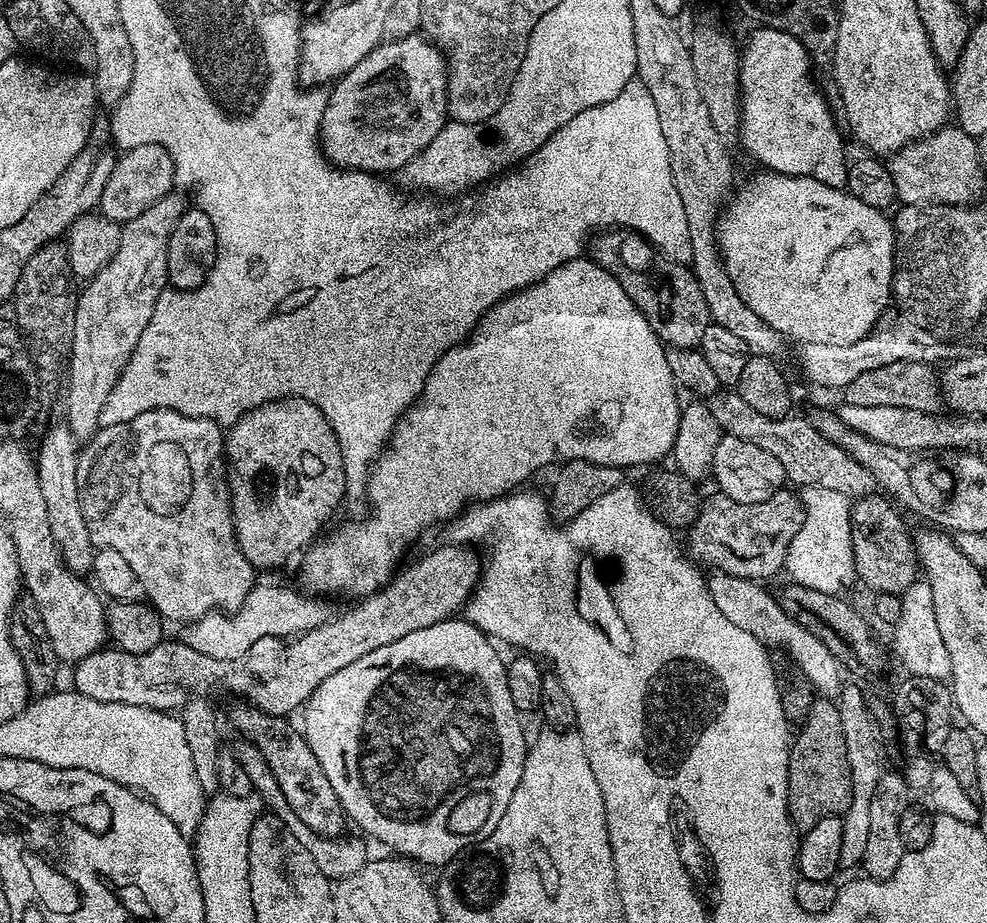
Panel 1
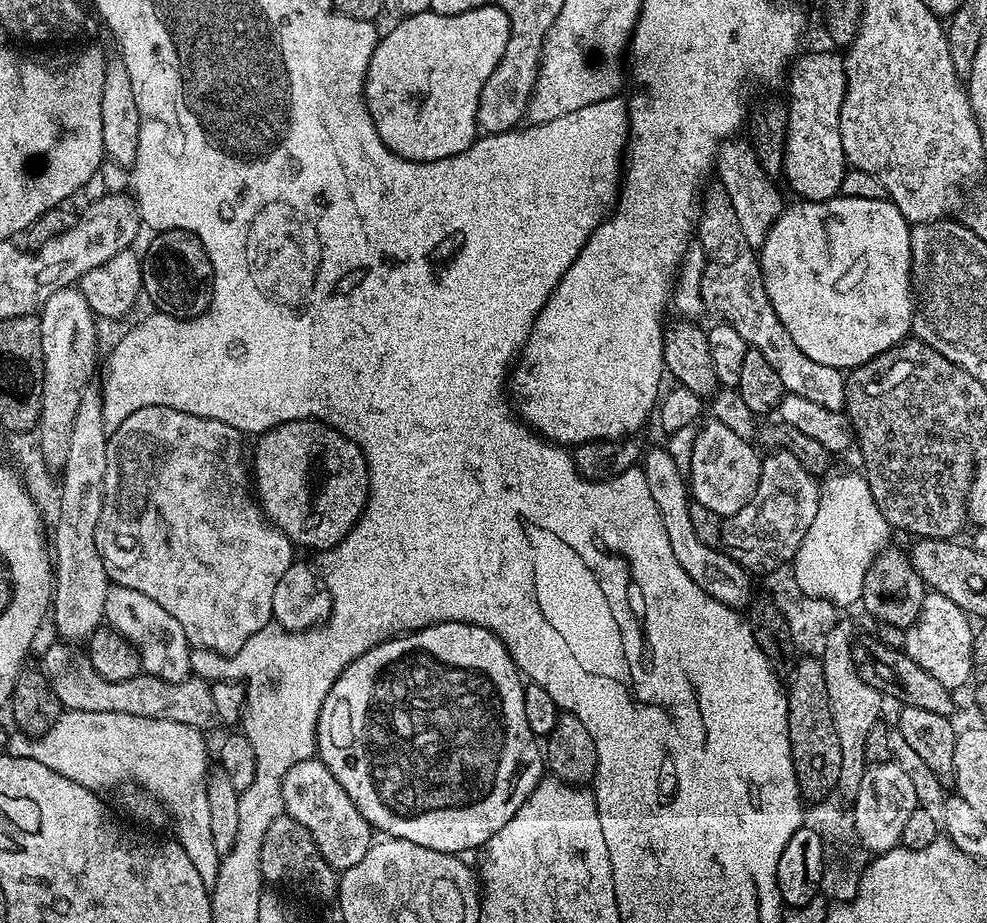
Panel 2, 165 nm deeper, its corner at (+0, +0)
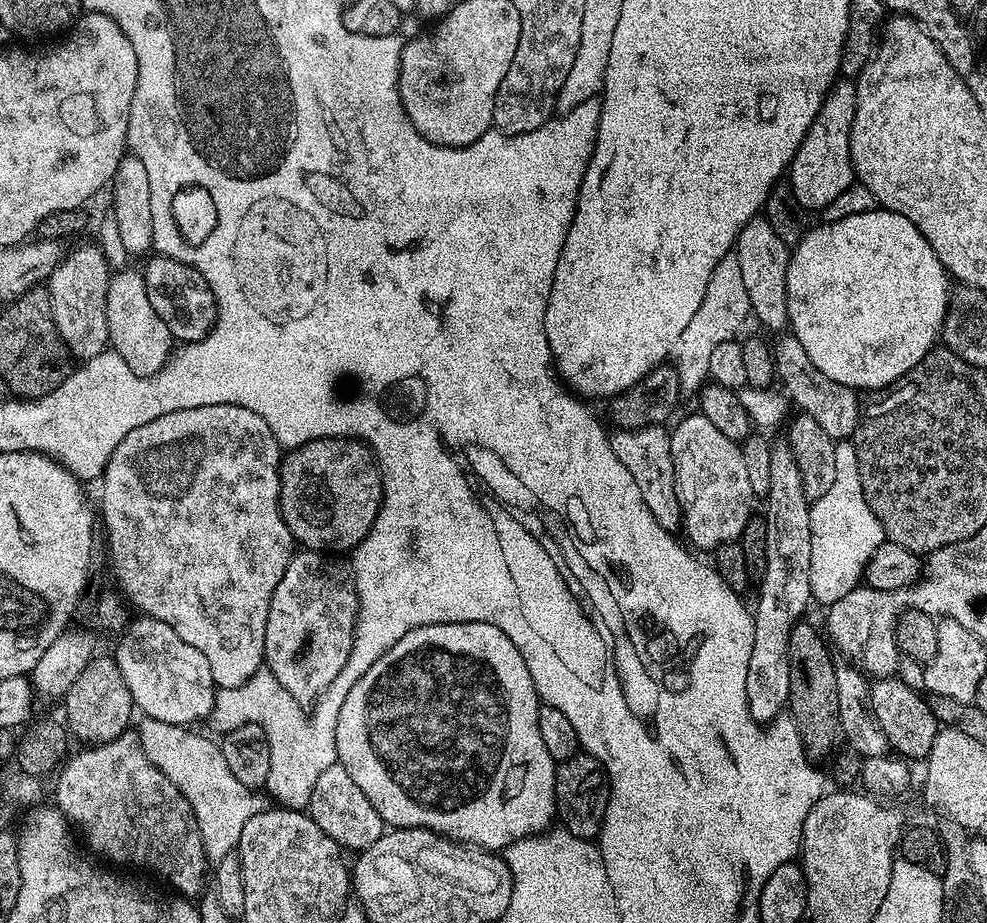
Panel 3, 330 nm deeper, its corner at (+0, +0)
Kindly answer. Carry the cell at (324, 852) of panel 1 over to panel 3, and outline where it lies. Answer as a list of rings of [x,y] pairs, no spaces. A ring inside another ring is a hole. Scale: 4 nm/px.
[[[339,762],[330,766],[330,770],[325,770],[318,782],[314,782],[314,790],[310,794],[306,811],[314,822],[318,822],[318,827],[325,834],[330,834],[330,838],[334,838],[334,842],[344,850],[368,848],[374,842],[378,842],[378,838],[382,838],[386,831],[384,819],[380,817],[378,810],[374,810],[370,798],[362,794],[362,789],[354,783],[350,774],[346,774]]]

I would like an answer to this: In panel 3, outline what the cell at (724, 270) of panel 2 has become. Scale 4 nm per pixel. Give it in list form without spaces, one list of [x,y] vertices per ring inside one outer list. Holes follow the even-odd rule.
[[[794,338],[787,339],[774,344],[776,374],[779,383],[784,383],[783,391],[787,399],[795,407],[797,404],[803,415],[814,418],[814,422],[818,422],[818,426],[822,426],[822,430],[826,430],[826,434],[830,434],[832,440],[847,441],[856,433],[856,427],[860,424],[862,400],[856,397],[859,396],[857,389],[842,386],[842,382],[834,382],[826,378],[826,374],[822,374],[822,370],[818,370],[818,366],[810,362],[806,350],[802,350],[802,342]]]

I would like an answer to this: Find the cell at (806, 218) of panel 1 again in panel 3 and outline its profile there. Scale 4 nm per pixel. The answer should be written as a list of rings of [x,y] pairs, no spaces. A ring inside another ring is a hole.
[[[877,206],[874,210],[870,210],[866,214],[853,214],[852,217],[842,218],[838,222],[820,222],[817,228],[809,227],[807,231],[805,231],[803,238],[791,249],[788,257],[788,269],[786,270],[786,298],[788,299],[788,323],[790,325],[790,332],[795,340],[802,342],[802,350],[806,350],[810,362],[814,362],[814,366],[818,366],[818,370],[822,370],[822,374],[826,374],[826,378],[830,378],[834,382],[842,382],[842,386],[850,386],[857,390],[863,390],[863,388],[880,388],[876,390],[884,390],[904,377],[907,372],[914,370],[914,366],[918,366],[918,362],[922,362],[922,358],[926,358],[926,354],[937,347],[938,341],[942,336],[944,319],[948,317],[948,309],[950,307],[948,283],[950,283],[948,271],[944,269],[944,264],[938,258],[938,254],[934,254],[934,246],[930,246],[930,242],[926,242],[926,238],[922,238],[918,226],[914,226],[914,222],[910,222],[910,218],[902,218],[902,214],[892,212],[888,208]]]

